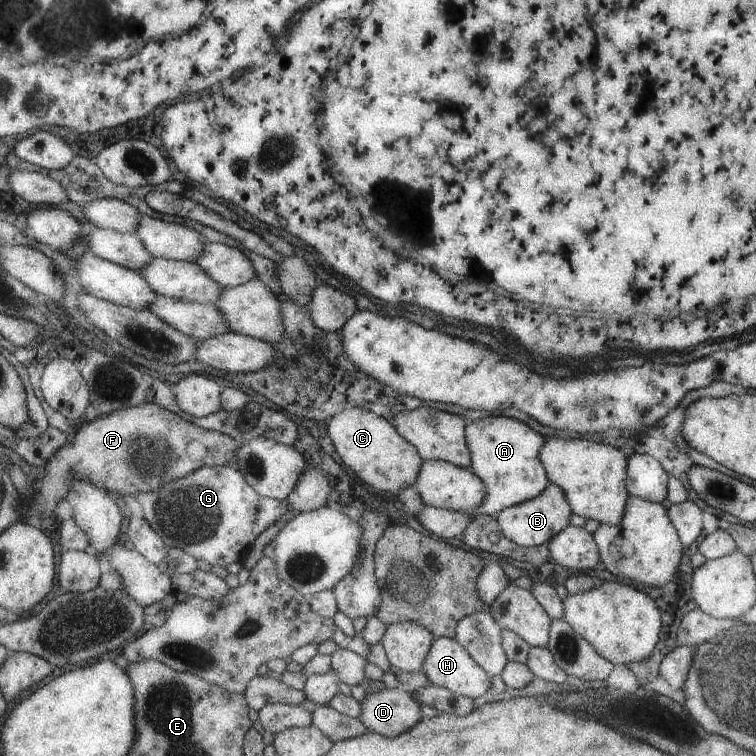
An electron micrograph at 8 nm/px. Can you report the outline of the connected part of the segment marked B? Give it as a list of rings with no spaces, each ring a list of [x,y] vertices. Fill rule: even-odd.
[[[553,483],[547,484],[541,494],[535,495],[531,500],[519,502],[517,505],[508,506],[498,512],[495,519],[501,534],[521,547],[535,547],[546,545],[555,534],[559,534],[564,526],[568,525],[571,508],[563,496],[563,492]]]

